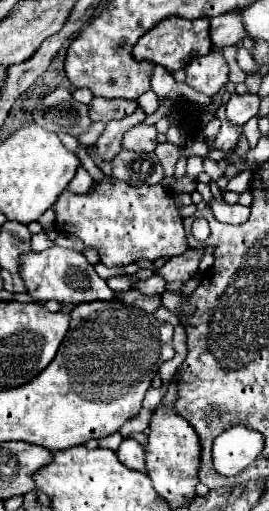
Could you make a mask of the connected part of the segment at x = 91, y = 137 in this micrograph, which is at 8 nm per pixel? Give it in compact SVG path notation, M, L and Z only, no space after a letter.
M94 123L86 133L82 133L82 135L78 137L78 145L80 145L80 147L90 147L90 145L94 145L102 131L104 131L104 123Z

